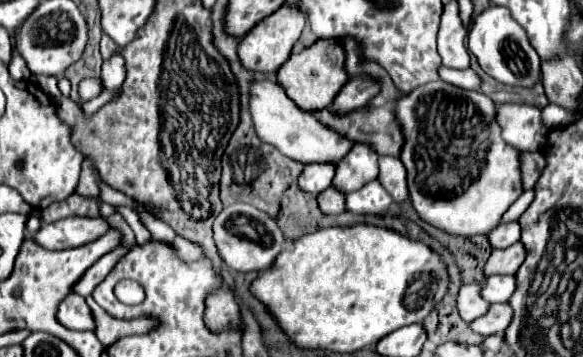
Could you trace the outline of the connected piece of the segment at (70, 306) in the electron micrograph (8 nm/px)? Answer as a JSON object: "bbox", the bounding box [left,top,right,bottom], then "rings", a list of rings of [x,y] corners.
{"bbox":[57,294,95,330],"rings":[[[69,294],[57,312],[57,320],[71,330],[95,330],[95,320],[91,308],[87,306],[85,298],[79,294]]]}

